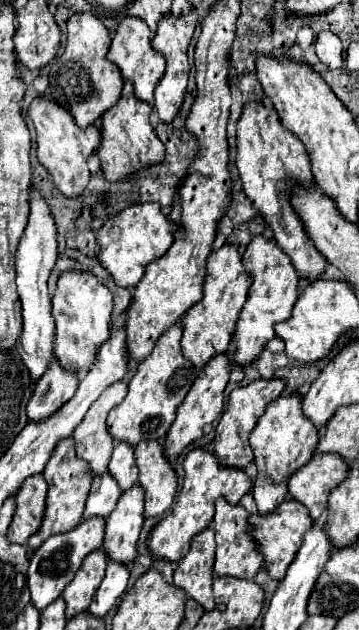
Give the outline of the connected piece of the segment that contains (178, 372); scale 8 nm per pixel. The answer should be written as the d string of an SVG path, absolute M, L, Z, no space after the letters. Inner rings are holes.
M173 325L155 343L151 355L137 365L135 375L129 379L129 391L115 409L109 411L107 431L115 443L127 443L135 447L139 441L163 441L173 419L175 409L185 399L193 381L197 379L197 369L181 355L181 325Z

